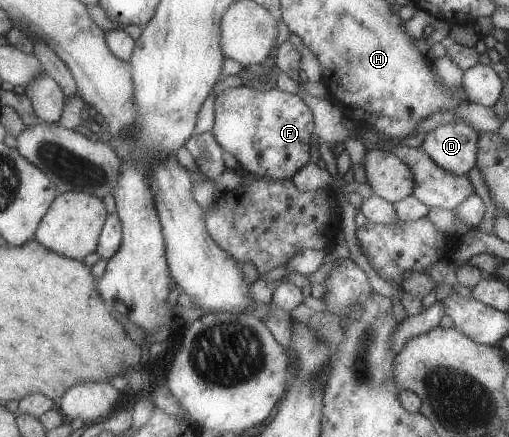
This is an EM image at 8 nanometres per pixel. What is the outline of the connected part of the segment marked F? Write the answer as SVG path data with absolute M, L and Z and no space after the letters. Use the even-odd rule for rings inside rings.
M246 85L231 87L218 96L213 132L251 174L269 180L292 179L311 158L311 136L316 132L311 111L299 94L279 89L259 92Z

